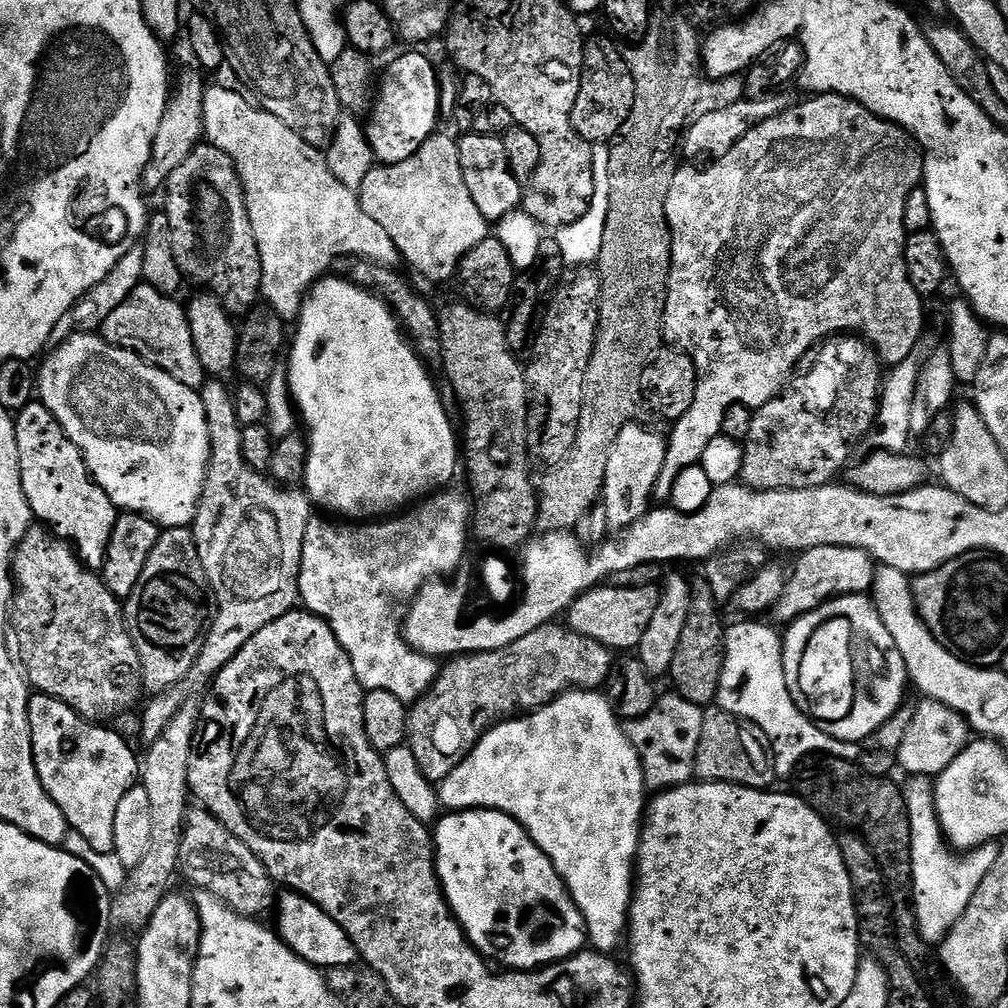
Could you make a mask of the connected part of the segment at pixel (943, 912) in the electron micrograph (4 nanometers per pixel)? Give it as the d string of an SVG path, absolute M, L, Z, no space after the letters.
M912 778L907 782L904 800L908 804L912 831L912 903L921 934L936 946L948 935L958 918L962 918L966 906L970 906L970 898L974 898L978 886L982 886L982 880L994 862L998 862L1000 849L991 843L957 854L940 830L933 785L924 778Z

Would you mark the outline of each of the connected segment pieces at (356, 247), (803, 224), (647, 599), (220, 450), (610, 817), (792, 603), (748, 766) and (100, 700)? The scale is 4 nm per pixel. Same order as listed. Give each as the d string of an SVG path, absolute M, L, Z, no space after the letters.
M208 86L204 89L204 133L207 143L218 146L218 150L225 152L236 164L236 172L244 187L244 201L250 218L250 226L254 230L254 242L258 242L258 254L262 258L262 286L260 291L267 307L275 310L286 322L295 321L299 317L300 307L304 305L304 297L307 296L308 289L317 280L329 275L330 269L343 256L359 256L361 260L372 260L375 264L387 264L389 266L396 266L401 263L400 251L394 246L390 234L386 234L386 230L382 230L382 226L378 226L378 222L374 222L374 218L370 218L370 214L366 214L366 210L362 210L359 195L353 189L347 188L342 182L338 182L338 178L334 178L334 174L322 159L321 153L312 145L307 144L299 132L290 130L290 126L286 126L286 122L274 118L272 112L265 112L260 106L252 108L251 102L240 92L231 92L228 88Z
M816 94L808 99L812 100L806 101L805 104L793 103L790 108L777 114L776 117L772 117L768 121L762 122L761 125L755 126L724 157L713 159L707 166L701 167L704 168L701 172L696 168L677 167L676 173L674 174L674 182L670 182L670 194L666 194L666 218L668 219L668 228L672 232L672 269L668 275L668 297L666 298L666 310L664 311L664 339L673 349L685 352L696 363L697 378L696 393L694 394L694 402L690 406L690 410L686 410L684 417L671 425L672 436L669 435L667 437L668 453L666 454L666 462L664 463L662 474L656 483L655 499L657 501L664 502L671 497L674 482L682 474L682 470L699 464L708 443L715 436L721 435L720 427L726 418L726 410L730 410L730 406L744 404L746 407L755 410L762 407L766 402L770 402L776 396L779 396L784 391L786 381L796 371L796 365L800 363L802 357L809 350L816 347L817 344L827 340L828 337L837 334L859 334L876 349L876 355L888 366L895 366L901 364L904 360L913 359L914 353L912 351L915 350L916 343L920 340L920 331L924 328L924 308L920 305L923 304L922 298L918 294L918 290L914 290L914 286L908 277L908 271L906 270L904 243L907 242L910 233L904 229L904 215L906 214L906 198L910 198L912 191L921 187L924 179L924 157L915 139L909 136L903 128L900 128L896 124L891 124L891 122L884 120L881 116L875 116L873 112L866 106L862 106L857 100L851 100L848 96L833 96L831 94Z
M654 584L641 588L594 587L584 592L568 607L567 627L586 638L594 638L594 642L602 642L602 646L613 650L639 649L642 634L646 634L646 626L650 626L650 618L654 618L654 610L658 610L660 594L661 589Z
M215 378L205 381L200 389L200 397L206 411L206 422L210 431L211 460L207 468L207 480L203 498L192 523L195 542L203 569L207 572L210 591L210 618L206 630L203 649L191 667L190 674L173 686L170 691L153 695L141 713L140 735L145 745L153 744L162 736L170 719L193 697L198 688L204 689L215 679L217 673L227 665L231 658L270 621L291 611L299 601L299 584L306 526L312 519L314 506L311 497L300 488L288 489L276 484L265 473L255 471L242 458L243 427L237 418L235 399L227 383Z
M603 691L595 692L565 692L563 696L557 696L544 708L535 709L519 718L509 718L491 728L483 738L472 747L468 757L456 767L445 779L439 781L438 791L440 803L448 810L467 810L469 808L493 808L499 812L505 812L512 816L530 834L530 838L550 858L554 870L564 880L573 902L584 919L586 940L595 951L605 954L615 953L615 948L625 943L628 930L628 911L632 905L634 891L634 877L636 875L636 855L640 849L640 832L644 829L644 817L646 815L646 785L644 782L644 767L640 761L638 750L630 742L625 725L622 723L615 710L610 706L607 695Z
M818 546L801 553L796 564L796 573L791 573L786 587L774 601L774 612L783 622L791 622L796 617L814 610L819 604L837 596L864 594L869 591L876 577L877 565L872 555L857 548L838 546Z
M719 706L704 708L702 738L698 738L696 776L714 784L737 784L768 790L777 783L776 762L769 738L762 729Z
M33 526L29 528L28 533L22 538L19 548L16 550L16 556L12 559L12 575L14 584L18 591L10 605L10 628L14 633L14 640L20 643L20 652L18 648L18 660L22 665L22 671L31 687L37 693L53 696L62 702L66 702L73 708L79 716L85 720L93 722L108 722L108 719L116 718L121 713L129 711L130 704L134 703L139 696L142 696L142 681L140 678L140 659L136 653L134 642L130 638L128 629L125 625L122 615L121 601L117 600L114 594L104 584L103 579L93 569L85 568L80 557L77 556L75 548L66 540L61 540L59 536L53 534L47 527Z

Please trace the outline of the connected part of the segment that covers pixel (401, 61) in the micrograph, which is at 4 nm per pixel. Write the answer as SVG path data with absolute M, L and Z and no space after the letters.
M420 50L400 56L385 72L378 84L378 95L370 109L372 121L367 121L366 135L373 157L381 165L406 162L437 131L436 119L441 119L440 78L435 68Z

